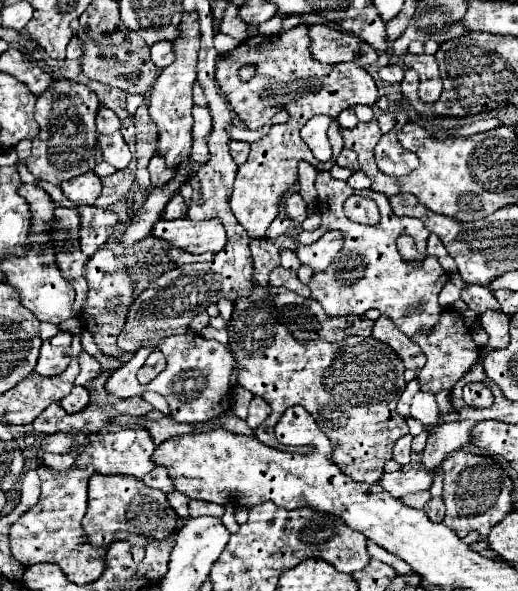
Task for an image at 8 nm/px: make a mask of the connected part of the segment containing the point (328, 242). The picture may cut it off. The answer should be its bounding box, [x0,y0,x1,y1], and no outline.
[296,230,344,271]

